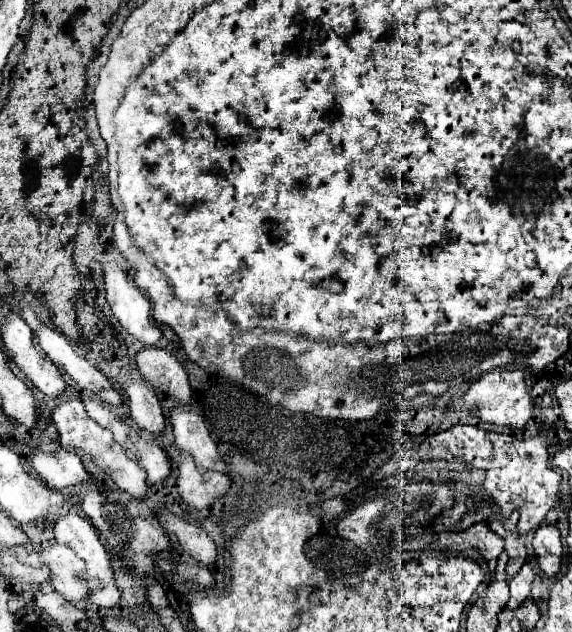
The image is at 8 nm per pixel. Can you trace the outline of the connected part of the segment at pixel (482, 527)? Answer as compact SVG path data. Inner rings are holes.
M476 522L468 530L456 532L456 536L458 536L458 542L480 550L488 562L496 562L498 554L504 550L502 538L498 534L490 532L486 522Z

